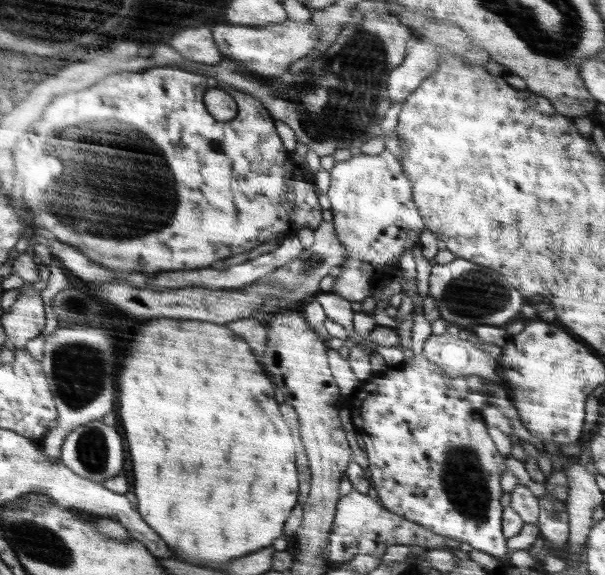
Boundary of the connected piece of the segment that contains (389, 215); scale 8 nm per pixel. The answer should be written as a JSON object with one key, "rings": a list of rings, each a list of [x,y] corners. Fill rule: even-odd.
{"rings":[[[383,149],[377,155],[361,153],[351,156],[347,161],[335,162],[329,173],[330,186],[326,194],[331,203],[332,224],[337,238],[347,250],[347,259],[342,265],[343,271],[336,279],[337,284],[333,292],[334,295],[339,295],[359,307],[369,295],[369,281],[373,283],[379,271],[381,273],[389,271],[383,265],[402,259],[407,250],[413,249],[423,231],[424,221],[421,221],[421,213],[417,213],[414,204],[413,182],[407,177],[401,159],[396,158],[389,149]]]}

